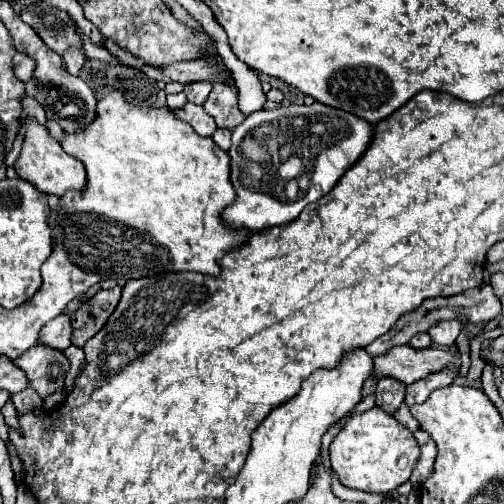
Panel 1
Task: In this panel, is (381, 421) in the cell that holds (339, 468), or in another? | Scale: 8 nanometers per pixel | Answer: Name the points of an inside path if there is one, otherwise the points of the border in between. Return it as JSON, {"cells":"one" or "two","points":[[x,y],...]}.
{"cells":"one","points":[[340,447],[373,435],[370,422]]}

